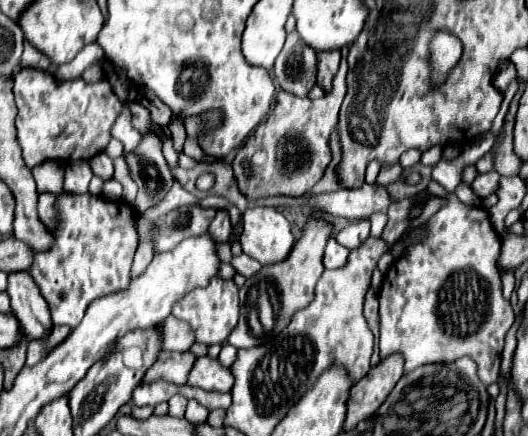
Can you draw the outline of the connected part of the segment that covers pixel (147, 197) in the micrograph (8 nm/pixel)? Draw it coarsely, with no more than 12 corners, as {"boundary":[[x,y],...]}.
{"boundary":[[142,134],[124,154],[138,184],[138,212],[158,204],[174,182],[162,134]]}

